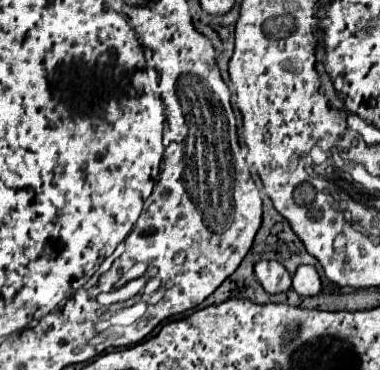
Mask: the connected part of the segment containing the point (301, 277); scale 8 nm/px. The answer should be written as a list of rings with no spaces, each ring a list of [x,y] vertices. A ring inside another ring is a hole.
[[[299,266],[293,274],[293,290],[301,296],[315,296],[321,292],[321,280],[315,266]]]

